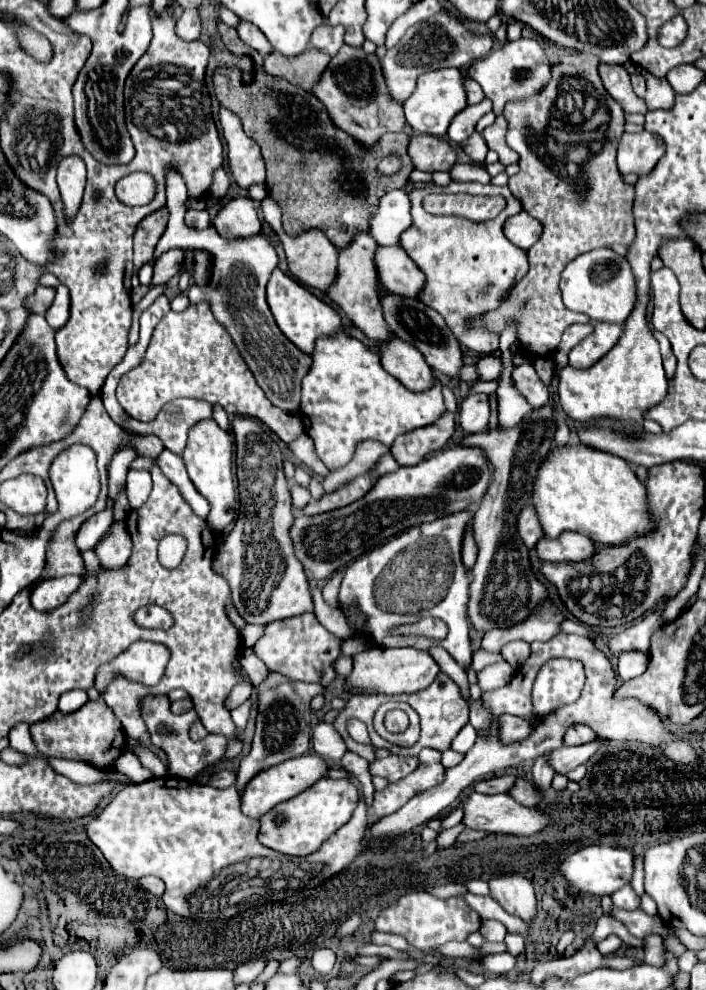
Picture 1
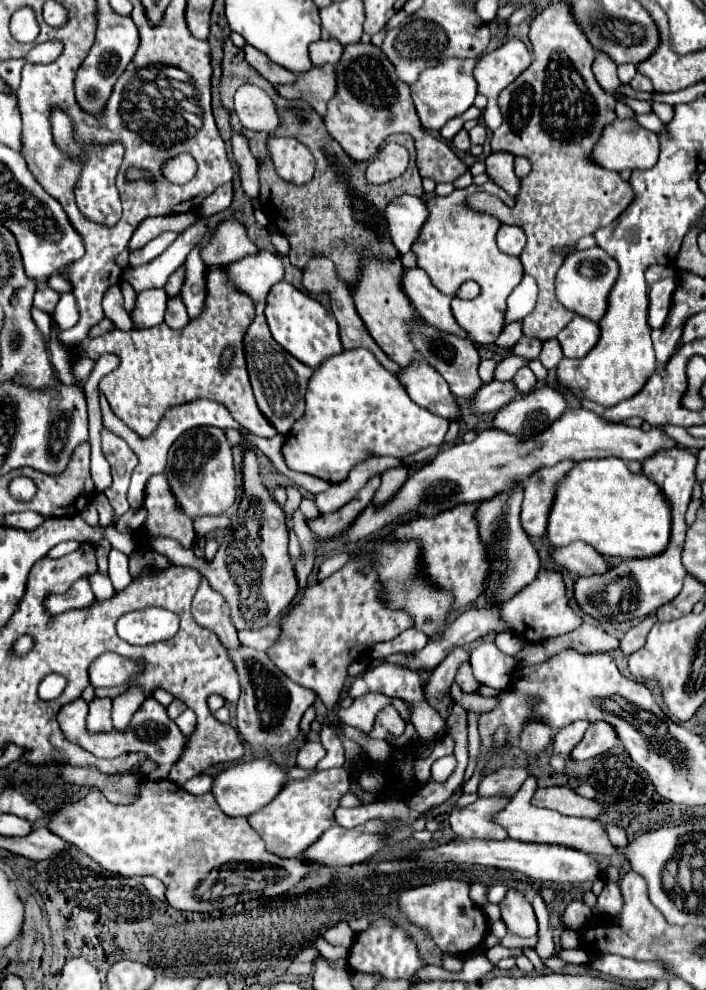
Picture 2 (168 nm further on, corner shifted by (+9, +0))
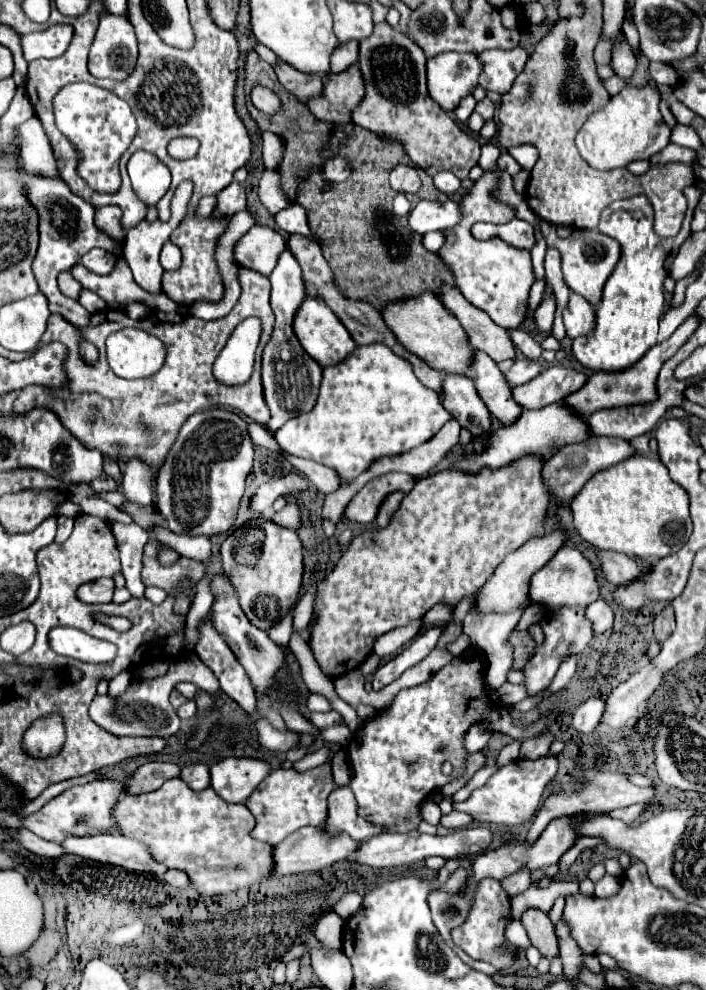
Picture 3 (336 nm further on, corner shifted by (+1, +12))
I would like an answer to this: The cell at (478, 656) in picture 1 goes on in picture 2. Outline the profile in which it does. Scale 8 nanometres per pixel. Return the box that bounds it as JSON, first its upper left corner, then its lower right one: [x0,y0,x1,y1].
[471,642,515,688]

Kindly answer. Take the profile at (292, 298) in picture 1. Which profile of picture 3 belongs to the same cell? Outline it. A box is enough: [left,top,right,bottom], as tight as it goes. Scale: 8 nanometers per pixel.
[293,296,355,366]

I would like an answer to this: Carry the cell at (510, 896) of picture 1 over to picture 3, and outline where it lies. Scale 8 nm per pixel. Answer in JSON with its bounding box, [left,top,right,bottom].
[521,908,559,960]

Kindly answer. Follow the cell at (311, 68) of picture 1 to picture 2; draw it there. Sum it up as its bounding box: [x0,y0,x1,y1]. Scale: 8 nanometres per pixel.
[277,66,337,116]

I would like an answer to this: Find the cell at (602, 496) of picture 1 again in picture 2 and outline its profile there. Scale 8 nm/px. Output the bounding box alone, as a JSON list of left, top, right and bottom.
[547,460,671,558]

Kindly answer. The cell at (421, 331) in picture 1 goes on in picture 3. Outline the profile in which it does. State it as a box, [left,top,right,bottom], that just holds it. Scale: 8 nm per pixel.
[473,352,521,424]

